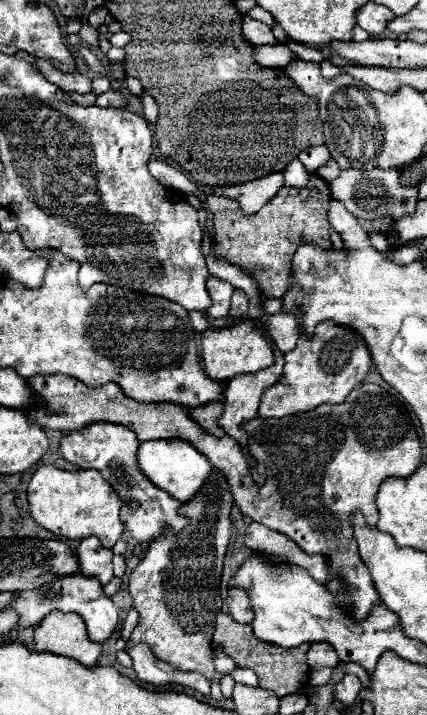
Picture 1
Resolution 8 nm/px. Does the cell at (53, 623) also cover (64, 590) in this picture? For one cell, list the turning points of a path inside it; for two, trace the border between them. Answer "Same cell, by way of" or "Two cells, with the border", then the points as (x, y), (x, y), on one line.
Two cells, with the border (35, 627), (50, 612), (76, 613), (82, 617), (86, 625), (88, 638), (92, 642), (104, 645)

